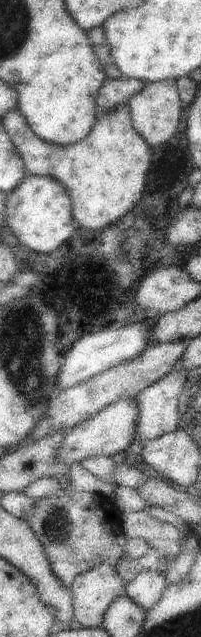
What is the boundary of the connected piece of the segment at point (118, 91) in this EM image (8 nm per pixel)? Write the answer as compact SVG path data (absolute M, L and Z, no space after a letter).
M107 77L95 97L97 109L99 111L108 111L120 104L126 104L131 96L145 86L145 83L145 81L137 79L112 79Z

